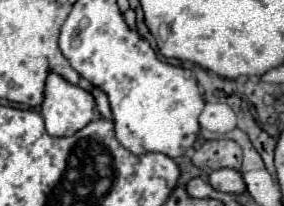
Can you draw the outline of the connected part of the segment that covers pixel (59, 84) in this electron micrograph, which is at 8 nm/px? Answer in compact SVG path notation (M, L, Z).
M48 75L40 113L52 137L70 137L94 119L96 101L88 91L66 83L60 75Z

